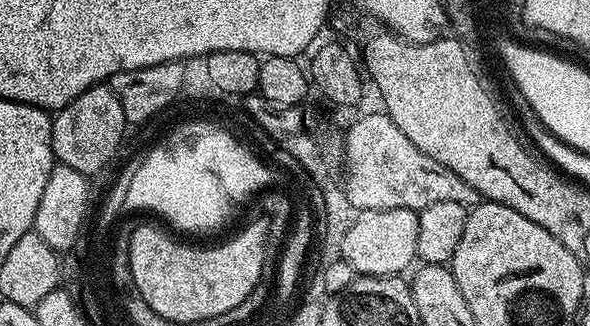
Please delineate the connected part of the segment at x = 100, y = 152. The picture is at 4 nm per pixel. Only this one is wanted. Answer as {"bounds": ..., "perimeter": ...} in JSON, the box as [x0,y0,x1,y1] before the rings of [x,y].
{"bounds":[52,85,126,177],"perimeter":[[[97,85],[86,89],[70,105],[55,112],[52,120],[52,153],[57,164],[78,169],[78,173],[95,177],[116,155],[124,139],[126,124],[122,104],[111,86]]]}

